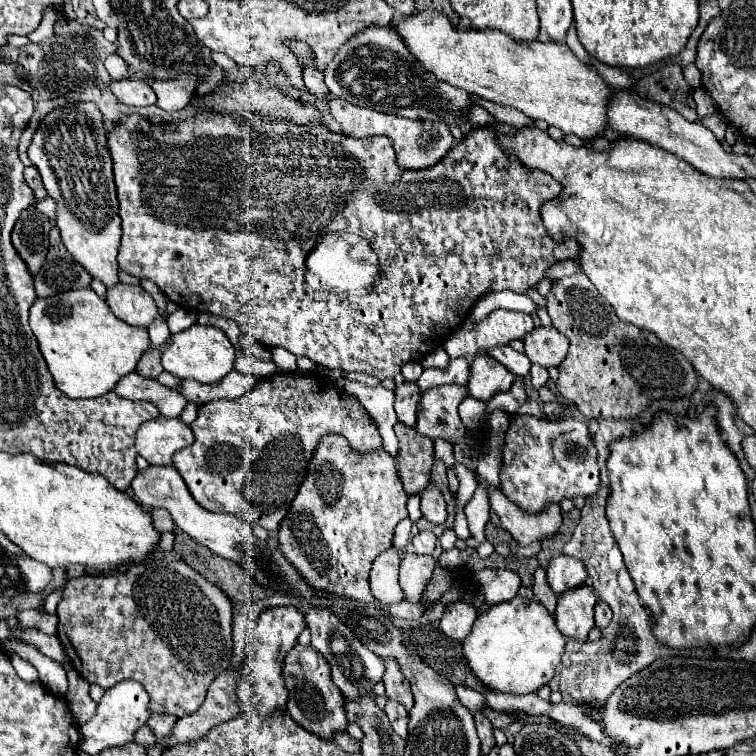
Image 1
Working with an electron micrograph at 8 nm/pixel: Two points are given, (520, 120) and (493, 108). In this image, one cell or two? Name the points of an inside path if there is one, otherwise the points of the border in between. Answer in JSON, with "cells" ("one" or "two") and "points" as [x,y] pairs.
{"cells":"one","points":[[507,115]]}

